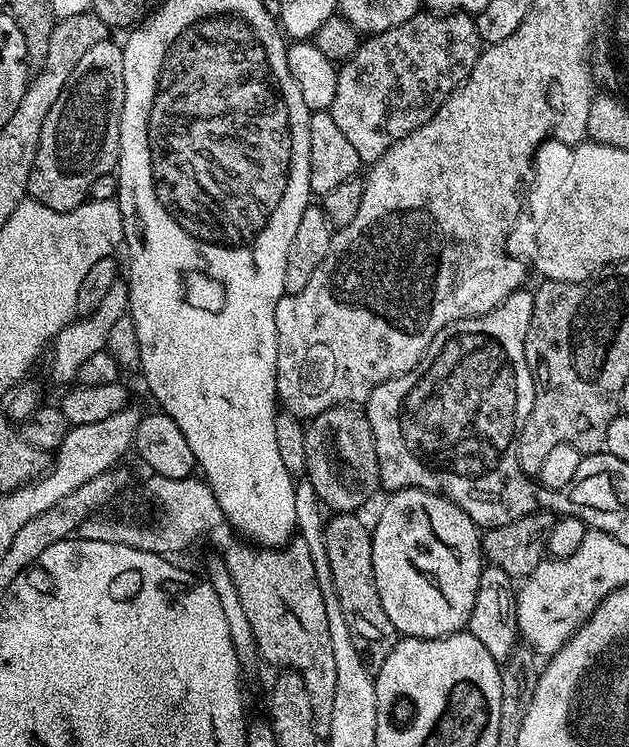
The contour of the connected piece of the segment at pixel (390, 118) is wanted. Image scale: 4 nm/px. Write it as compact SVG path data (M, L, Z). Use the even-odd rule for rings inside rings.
M419 12L402 24L399 30L391 32L383 32L375 37L377 48L367 48L361 46L356 49L355 54L345 61L338 69L335 82L334 102L331 103L329 112L334 122L340 127L342 134L353 144L354 150L357 151L361 163L373 164L378 158L382 156L390 148L390 146L397 144L407 134L413 133L414 130L430 120L441 108L442 102L464 81L474 68L474 63L480 57L482 51L482 41L477 32L475 17L471 13L454 12L454 13L433 13L433 12Z

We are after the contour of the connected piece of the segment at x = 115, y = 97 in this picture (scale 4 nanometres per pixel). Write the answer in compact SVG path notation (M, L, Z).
M106 38L74 66L70 78L58 94L42 126L40 145L34 166L28 175L27 195L50 206L50 210L72 212L89 199L94 182L111 173L120 159L120 119L124 105L122 62L124 50L112 38Z

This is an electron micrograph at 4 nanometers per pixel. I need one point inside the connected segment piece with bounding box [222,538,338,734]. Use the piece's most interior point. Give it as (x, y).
(285, 606)

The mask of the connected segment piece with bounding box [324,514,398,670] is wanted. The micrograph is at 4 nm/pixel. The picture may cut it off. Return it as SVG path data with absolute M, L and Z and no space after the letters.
M356 514L333 515L324 525L324 541L326 558L330 558L330 574L334 578L334 594L338 594L338 606L342 606L342 618L346 618L354 650L358 650L368 669L375 670L386 662L386 658L390 658L398 633L382 607L382 598L378 598L378 582L374 582L372 533L369 525L364 525L358 517Z

